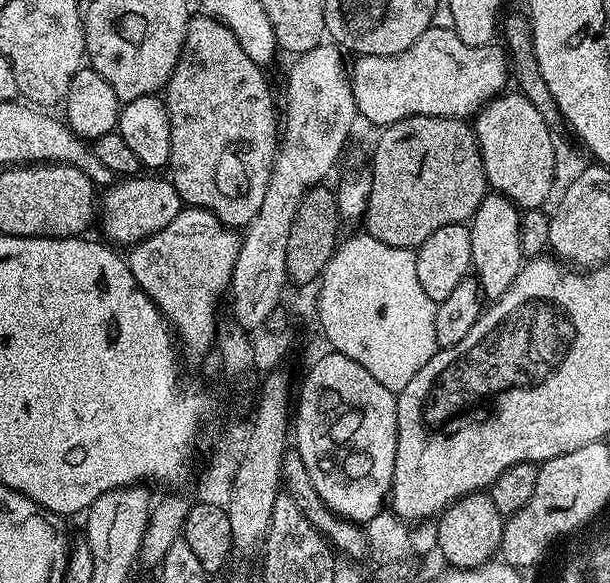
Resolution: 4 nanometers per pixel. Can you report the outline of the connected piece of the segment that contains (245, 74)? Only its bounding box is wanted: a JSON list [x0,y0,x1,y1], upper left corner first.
[163,16,279,228]

